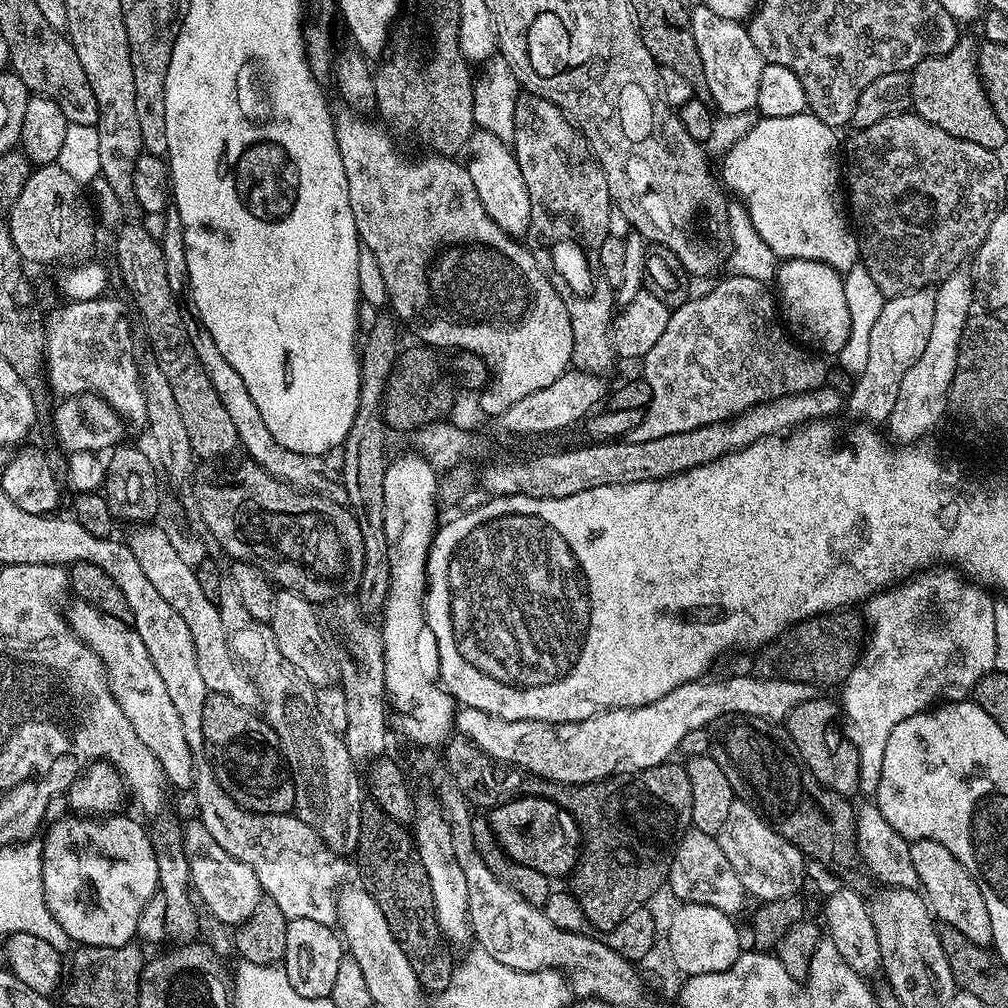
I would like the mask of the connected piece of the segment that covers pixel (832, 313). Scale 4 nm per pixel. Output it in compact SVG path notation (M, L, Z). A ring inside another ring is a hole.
M786 260L776 269L774 288L789 329L797 328L804 332L805 338L814 347L821 348L816 349L821 353L838 354L846 346L846 338L850 334L850 310L846 306L846 290L841 273L813 260Z

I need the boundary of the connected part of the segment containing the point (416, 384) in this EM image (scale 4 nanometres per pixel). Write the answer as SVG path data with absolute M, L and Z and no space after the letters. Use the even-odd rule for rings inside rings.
M416 346L399 357L392 369L388 385L384 391L384 422L393 433L415 433L416 429L435 424L445 419L456 400L456 392L452 389L453 377L440 365L437 353L428 346ZM433 352L433 353L432 353ZM448 376L449 377L448 377ZM452 379L452 380L451 380Z

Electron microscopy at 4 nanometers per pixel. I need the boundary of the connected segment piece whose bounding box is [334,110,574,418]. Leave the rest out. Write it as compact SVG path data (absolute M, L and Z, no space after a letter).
M337 111L334 119L338 154L342 154L342 170L346 170L350 210L354 210L354 226L360 235L361 245L370 254L374 254L374 262L378 262L378 270L382 270L380 282L384 285L387 303L389 305L392 303L393 310L391 309L391 311L394 313L395 319L401 325L409 324L413 334L420 339L417 341L423 342L425 345L435 346L437 349L452 348L451 350L461 352L473 352L485 360L491 376L487 387L479 393L478 397L480 397L481 410L492 418L498 418L506 410L510 410L510 406L514 406L514 402L526 398L526 394L534 394L534 390L542 390L542 386L550 386L550 382L558 382L560 375L569 371L574 346L574 338L570 330L570 316L566 314L564 299L558 294L558 290L547 274L540 269L531 251L519 239L504 233L492 221L490 214L486 214L486 206L482 206L482 202L478 202L478 190L474 190L474 182L470 182L467 167L461 161L459 164L456 158L448 154L427 154L428 156L422 157L421 160L411 160L410 157L396 152L396 144L392 141L393 133L387 127L381 126L379 123L377 123L378 125L371 124L370 121L363 120L360 117L363 115L357 114L355 111L344 111L348 112L339 113Z

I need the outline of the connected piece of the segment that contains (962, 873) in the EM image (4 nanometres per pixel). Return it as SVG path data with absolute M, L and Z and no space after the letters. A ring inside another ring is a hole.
M913 840L909 843L908 849L910 859L914 861L914 870L920 879L919 887L933 917L943 925L949 924L966 934L970 942L991 945L990 914L986 914L984 899L981 898L978 886L966 870L966 866L962 866L958 858L954 858L954 854L946 850L946 846L933 840Z

